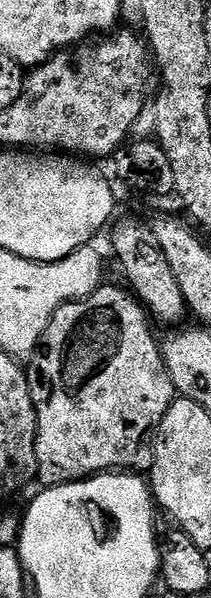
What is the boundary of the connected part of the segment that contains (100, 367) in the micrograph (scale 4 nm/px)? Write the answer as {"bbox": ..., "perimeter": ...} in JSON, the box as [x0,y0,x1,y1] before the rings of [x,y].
{"bbox":[27,284,177,487],"perimeter":[[[102,284],[90,296],[77,298],[74,302],[67,302],[65,306],[59,306],[54,312],[46,332],[42,332],[35,355],[31,359],[31,362],[33,361],[32,370],[30,366],[27,371],[30,392],[36,409],[36,472],[39,481],[44,481],[45,487],[64,486],[68,482],[81,482],[83,478],[112,472],[117,468],[123,468],[128,472],[151,471],[156,459],[154,435],[159,431],[166,412],[172,407],[173,401],[177,397],[176,389],[164,363],[161,343],[158,338],[156,342],[155,336],[152,335],[151,325],[153,326],[153,323],[144,307],[141,306],[140,299],[120,284]]]}

